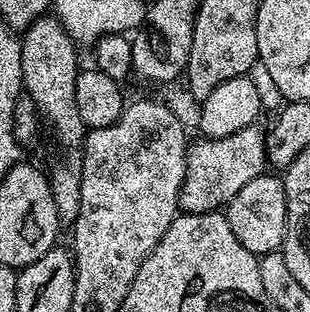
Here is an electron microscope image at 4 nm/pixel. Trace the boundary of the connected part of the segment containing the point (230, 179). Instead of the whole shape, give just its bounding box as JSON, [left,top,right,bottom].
[179,126,268,212]

